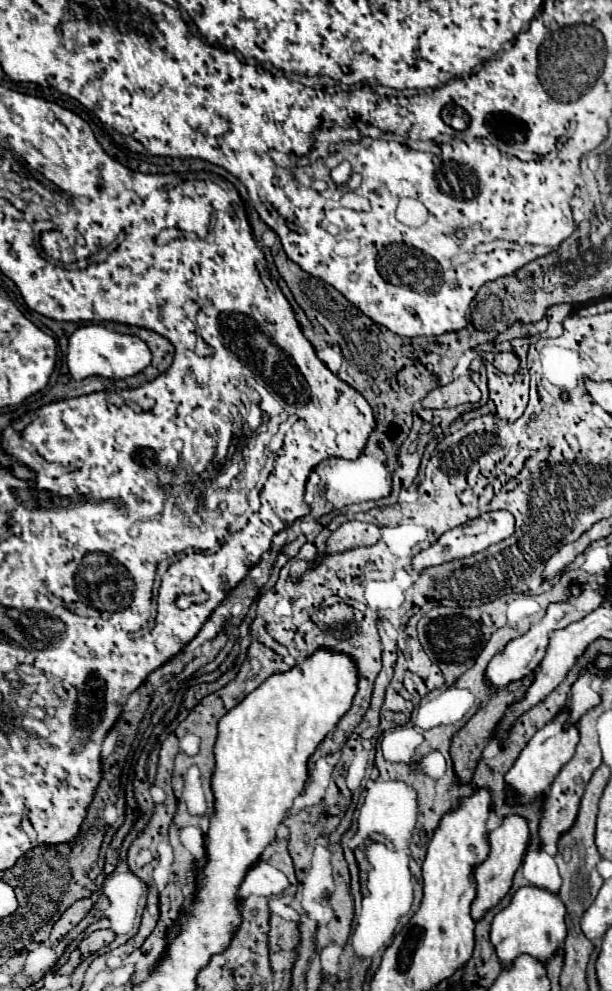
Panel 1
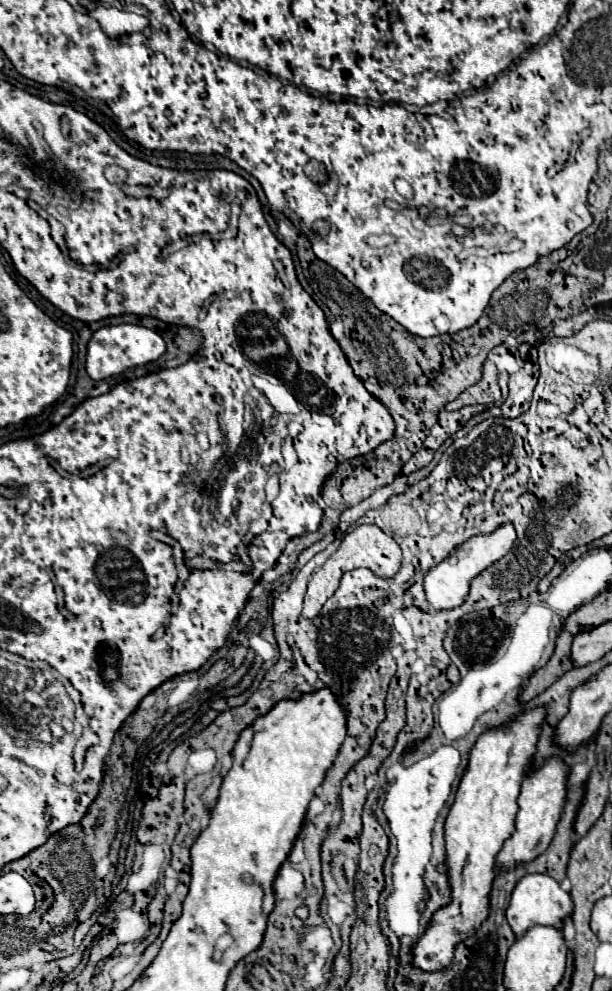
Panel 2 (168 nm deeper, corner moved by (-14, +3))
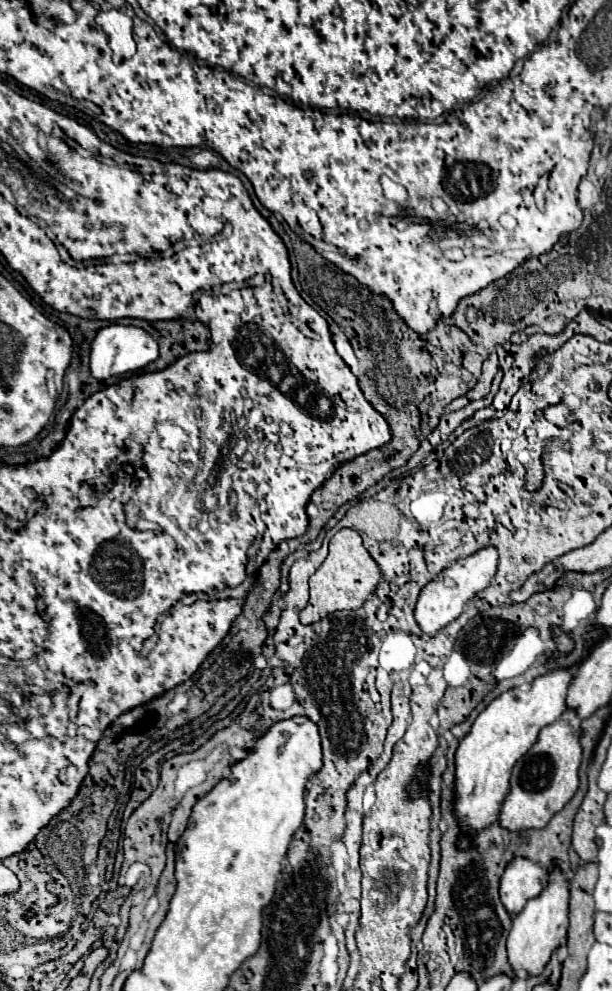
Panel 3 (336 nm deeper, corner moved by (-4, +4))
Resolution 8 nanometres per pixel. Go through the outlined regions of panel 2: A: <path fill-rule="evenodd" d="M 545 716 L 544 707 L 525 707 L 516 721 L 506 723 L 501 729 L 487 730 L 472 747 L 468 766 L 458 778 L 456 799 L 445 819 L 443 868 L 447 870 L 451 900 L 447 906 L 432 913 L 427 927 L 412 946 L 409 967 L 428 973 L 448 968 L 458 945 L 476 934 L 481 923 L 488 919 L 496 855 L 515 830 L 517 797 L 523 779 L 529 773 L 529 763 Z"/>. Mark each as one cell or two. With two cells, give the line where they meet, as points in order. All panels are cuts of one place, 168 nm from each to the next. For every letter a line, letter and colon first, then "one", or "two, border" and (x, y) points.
A: one

